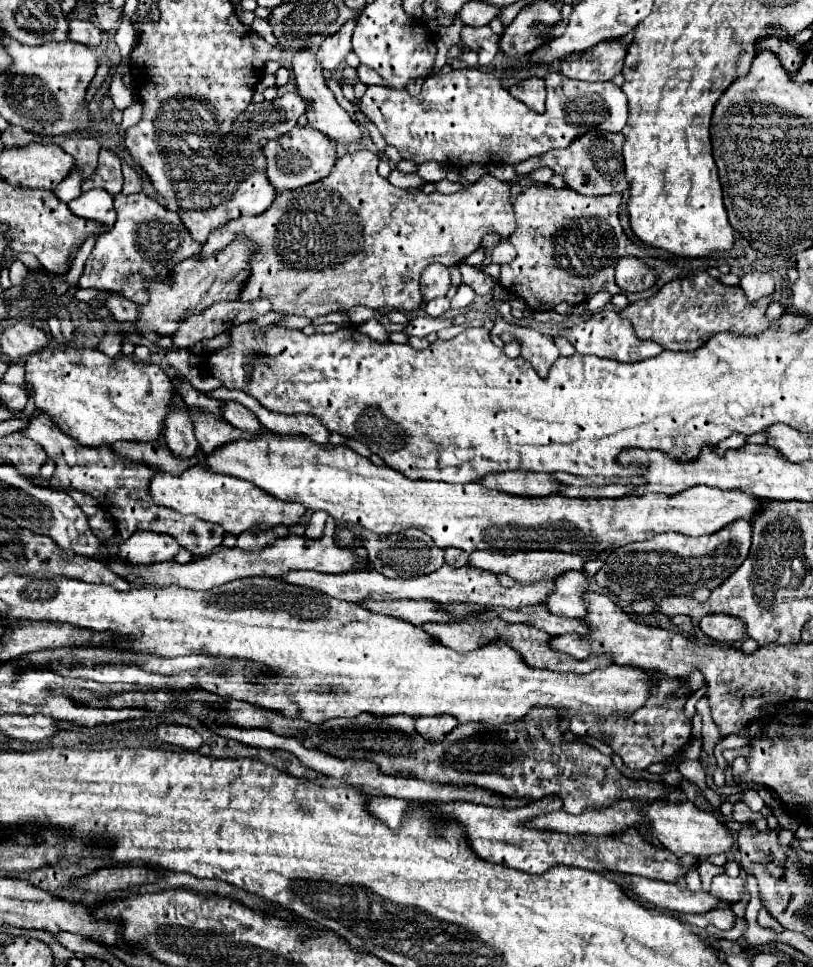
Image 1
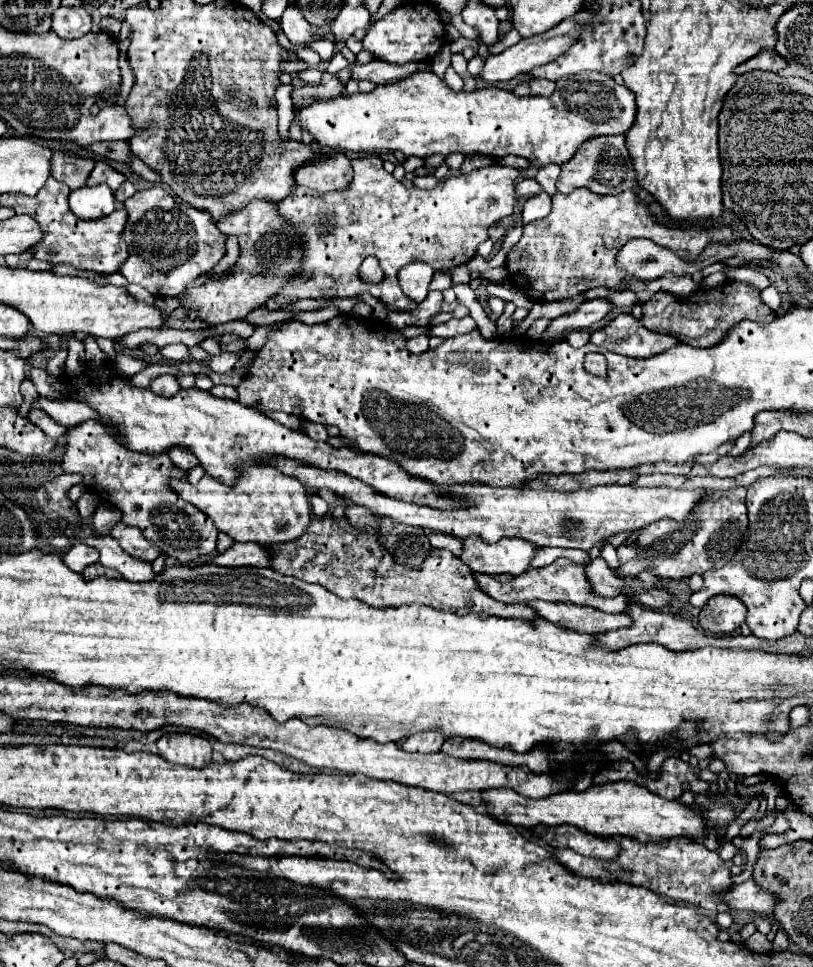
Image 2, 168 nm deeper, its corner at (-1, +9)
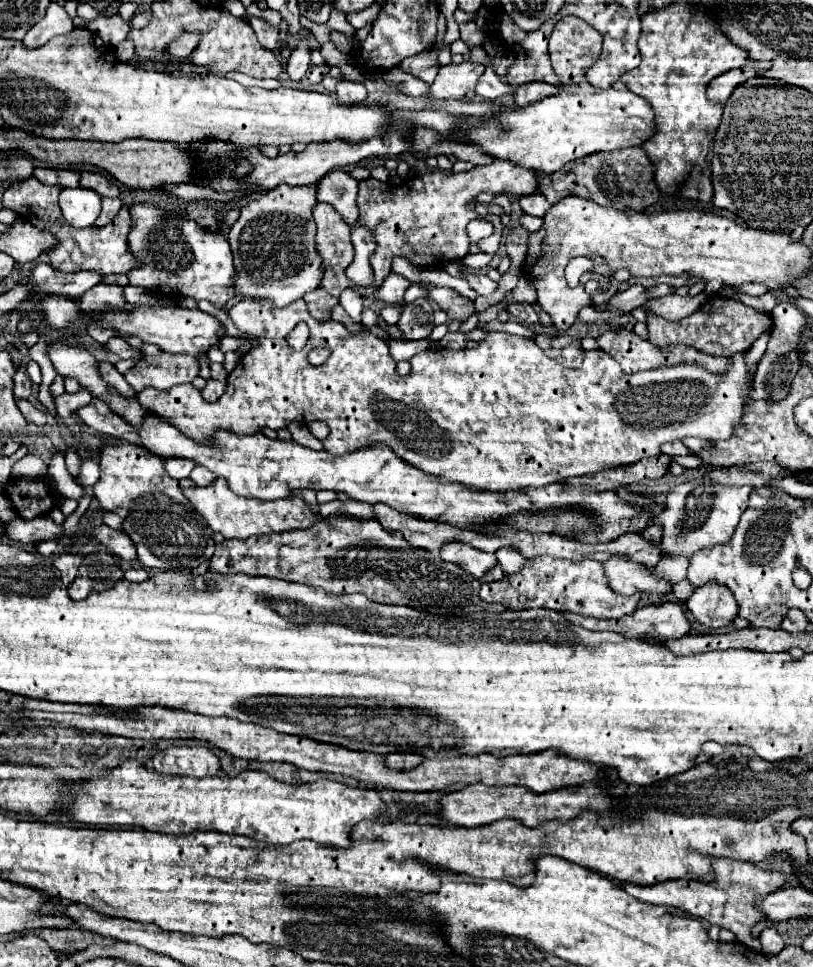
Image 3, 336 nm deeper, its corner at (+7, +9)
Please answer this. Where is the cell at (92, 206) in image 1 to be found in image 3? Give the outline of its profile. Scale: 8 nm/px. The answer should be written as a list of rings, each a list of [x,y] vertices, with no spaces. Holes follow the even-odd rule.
[[[62,188],[60,208],[66,222],[74,228],[92,226],[100,216],[100,196],[86,188]]]

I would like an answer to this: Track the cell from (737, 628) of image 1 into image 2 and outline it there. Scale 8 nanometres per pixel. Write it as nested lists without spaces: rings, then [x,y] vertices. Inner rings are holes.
[[[716,596],[698,614],[698,624],[710,634],[730,634],[746,620],[744,604],[734,596]]]

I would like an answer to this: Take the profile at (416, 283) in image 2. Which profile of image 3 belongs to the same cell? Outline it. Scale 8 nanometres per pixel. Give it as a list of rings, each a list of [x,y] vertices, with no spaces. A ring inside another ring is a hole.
[[[392,272],[390,276],[386,276],[382,286],[378,286],[376,298],[384,304],[402,304],[402,296],[408,286],[410,286],[410,280],[406,280],[402,274]]]

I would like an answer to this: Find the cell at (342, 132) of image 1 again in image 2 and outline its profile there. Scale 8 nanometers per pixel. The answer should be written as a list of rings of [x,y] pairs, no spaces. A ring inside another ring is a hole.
[[[290,2],[290,6],[284,10],[282,14],[282,32],[288,36],[290,44],[296,48],[306,48],[314,42],[314,34],[324,36],[324,28],[316,28],[310,26],[304,16],[294,8],[294,2]]]

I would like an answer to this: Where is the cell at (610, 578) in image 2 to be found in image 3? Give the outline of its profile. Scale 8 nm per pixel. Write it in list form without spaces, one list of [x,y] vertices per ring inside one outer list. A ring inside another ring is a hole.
[[[612,558],[604,562],[610,588],[618,594],[670,594],[672,582],[666,578],[658,578],[650,568],[644,564],[638,564],[628,558]]]

